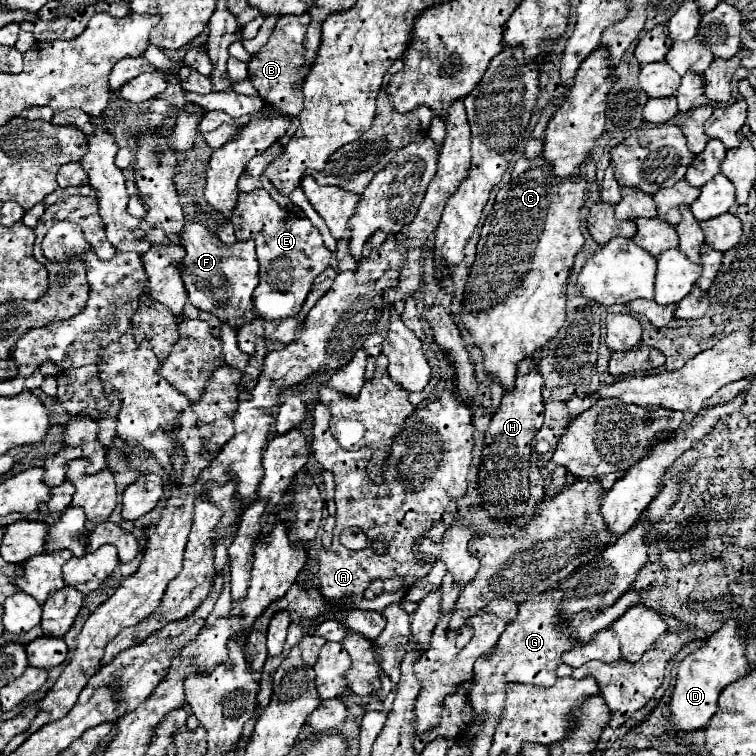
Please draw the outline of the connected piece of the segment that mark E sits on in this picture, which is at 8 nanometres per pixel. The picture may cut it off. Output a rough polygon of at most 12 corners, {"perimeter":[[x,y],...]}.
{"perimeter":[[266,190],[240,192],[232,224],[252,234],[252,312],[296,316],[330,264],[308,218]]}

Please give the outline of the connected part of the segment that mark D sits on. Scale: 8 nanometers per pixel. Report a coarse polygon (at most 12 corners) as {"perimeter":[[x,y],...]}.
{"perimeter":[[730,620],[680,662],[668,726],[704,728],[746,676]]}

